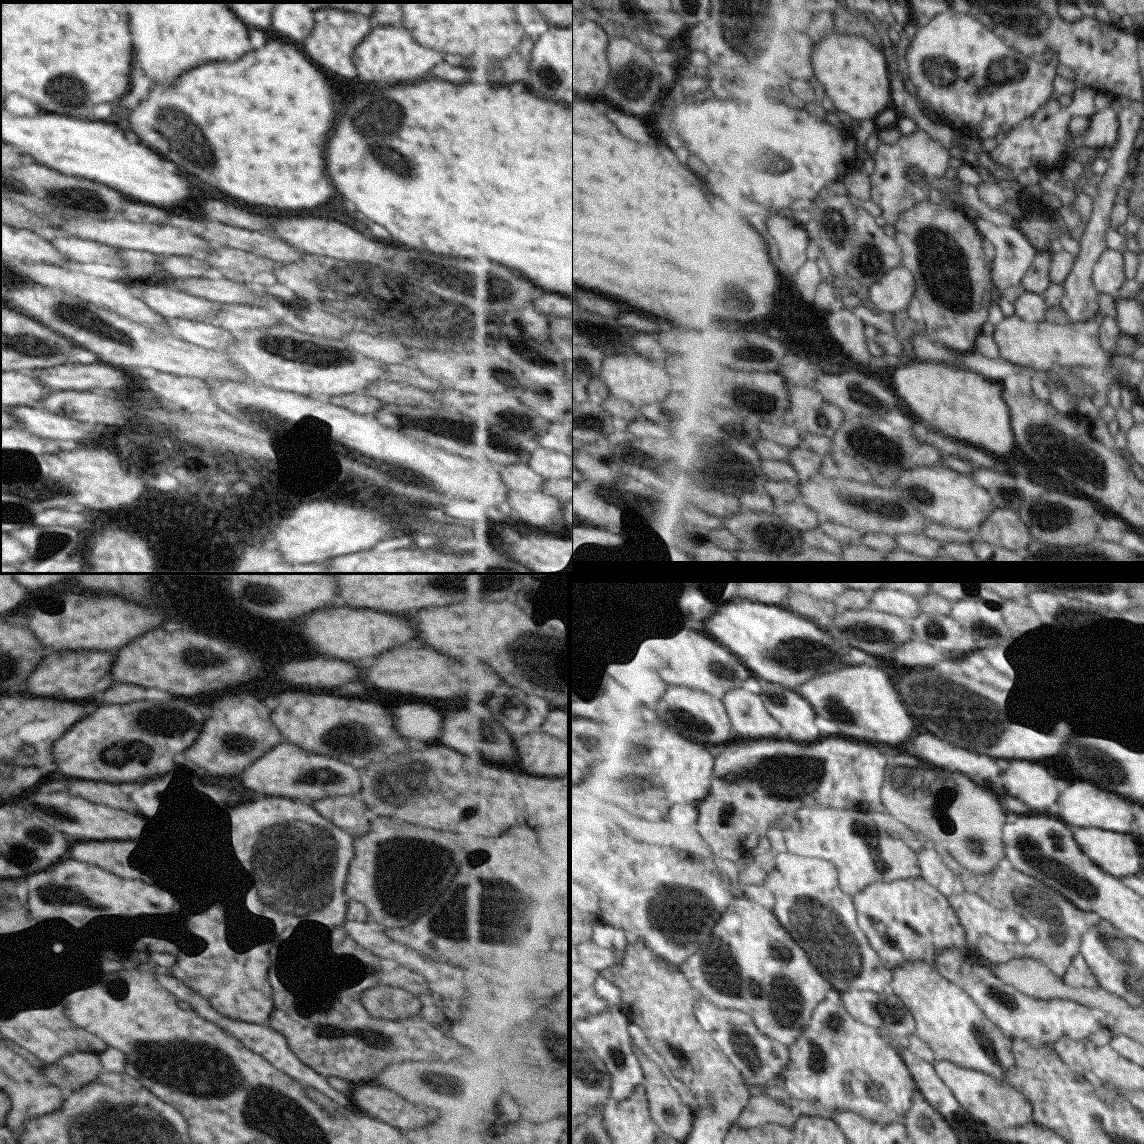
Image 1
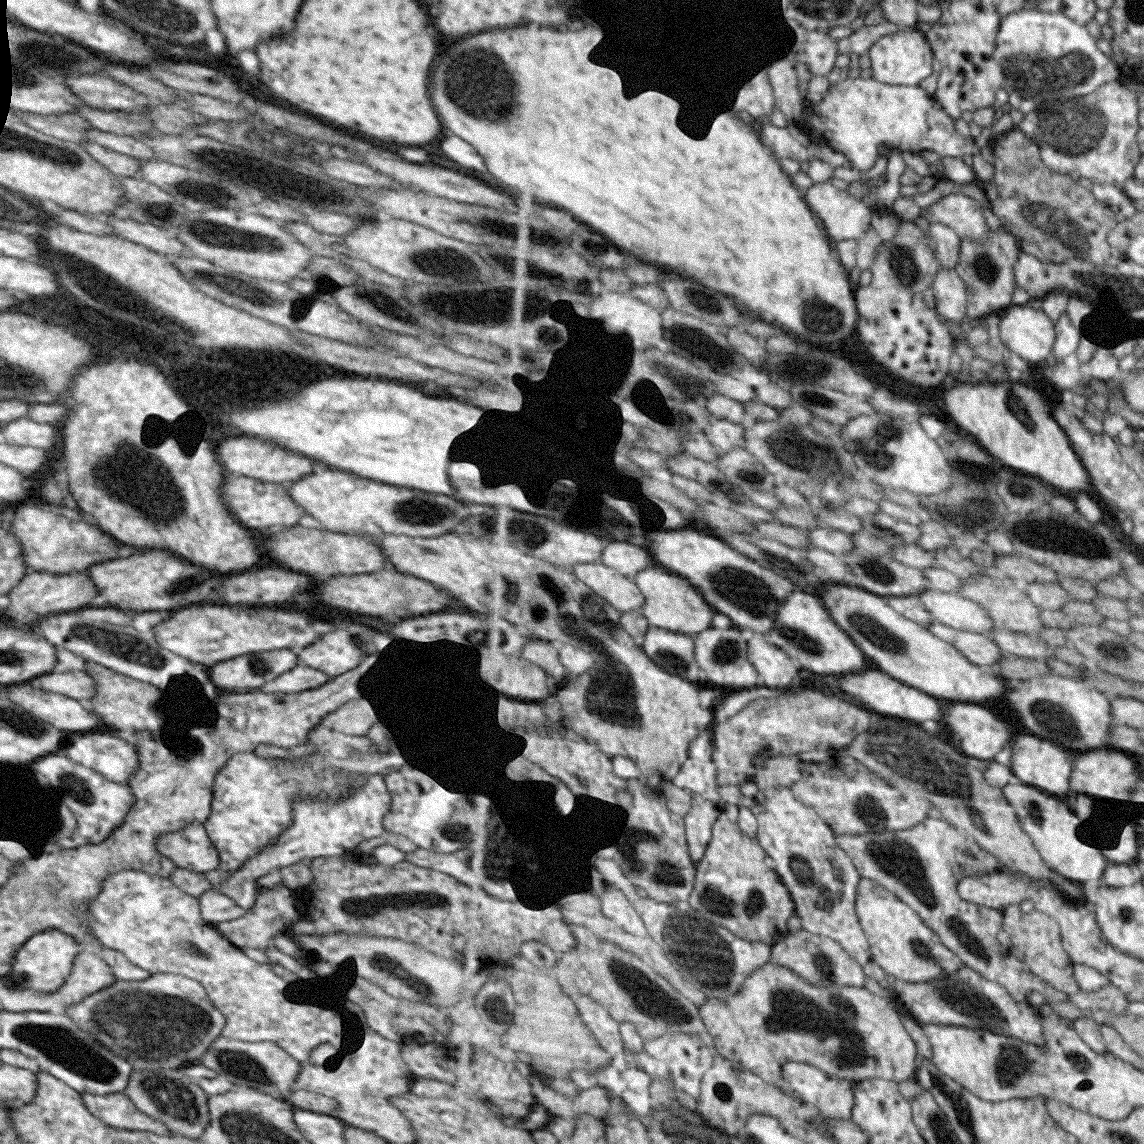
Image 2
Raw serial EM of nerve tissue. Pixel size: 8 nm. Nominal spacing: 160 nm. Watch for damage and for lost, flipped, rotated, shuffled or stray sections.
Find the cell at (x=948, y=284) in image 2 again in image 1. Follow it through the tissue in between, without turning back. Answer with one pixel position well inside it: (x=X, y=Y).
(x=894, y=293)

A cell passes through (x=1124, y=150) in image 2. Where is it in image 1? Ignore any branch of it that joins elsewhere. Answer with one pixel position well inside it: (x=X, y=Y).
(x=1039, y=142)

